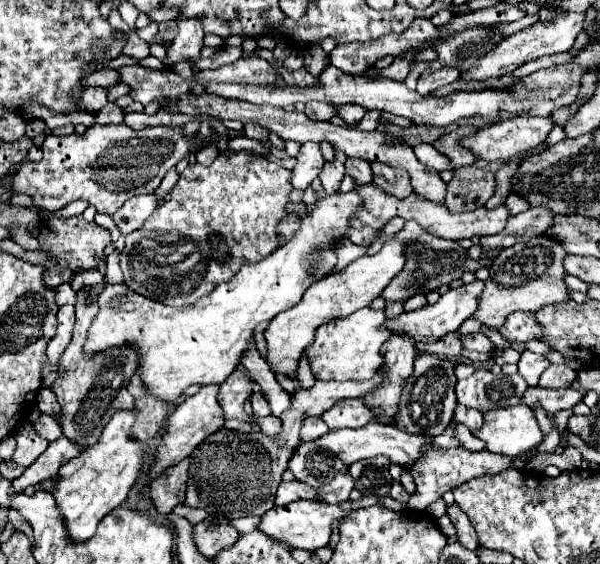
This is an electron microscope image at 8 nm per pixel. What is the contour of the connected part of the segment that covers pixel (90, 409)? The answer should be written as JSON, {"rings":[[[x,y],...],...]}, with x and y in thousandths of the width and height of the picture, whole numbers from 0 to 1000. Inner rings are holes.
{"rings":[[[138,509],[135,516],[128,516],[122,601],[98,640],[108,661],[85,686],[85,693],[95,700],[105,722],[105,743],[102,743],[105,771],[112,771],[118,782],[135,785],[138,793],[148,793],[165,778],[172,757],[178,754],[192,725],[218,725],[225,718],[225,707],[215,697],[212,683],[232,647],[228,619],[218,612],[205,612],[205,615],[182,615],[168,626],[152,626],[152,629],[138,622],[138,612],[145,605],[145,587],[162,555],[165,555],[165,537],[162,537],[162,527],[158,530],[148,527],[148,509]]]}

